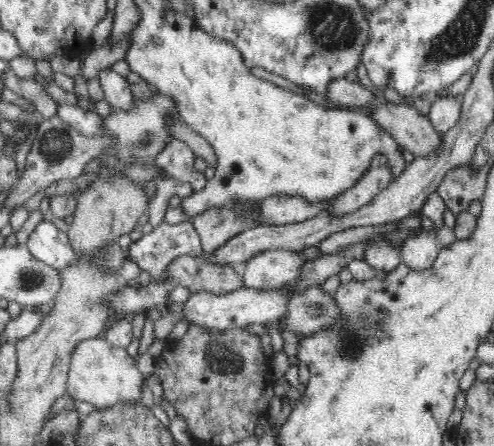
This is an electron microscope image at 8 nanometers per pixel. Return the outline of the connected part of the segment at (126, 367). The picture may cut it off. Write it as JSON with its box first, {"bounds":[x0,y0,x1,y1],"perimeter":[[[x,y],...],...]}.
{"bounds":[67,335,146,413],"perimeter":[[[104,335],[83,340],[73,348],[67,378],[67,393],[75,399],[94,404],[103,413],[118,404],[137,405],[140,403],[140,391],[146,385],[142,373],[138,371],[135,358],[126,353],[126,349],[115,347]]]}

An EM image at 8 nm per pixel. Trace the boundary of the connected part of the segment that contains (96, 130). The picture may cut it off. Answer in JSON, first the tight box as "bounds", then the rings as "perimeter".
{"bounds":[56,102,105,137],"perimeter":[[[58,102],[56,112],[62,127],[71,127],[86,137],[98,137],[105,132],[103,118],[98,116],[94,110],[85,112],[74,104]]]}

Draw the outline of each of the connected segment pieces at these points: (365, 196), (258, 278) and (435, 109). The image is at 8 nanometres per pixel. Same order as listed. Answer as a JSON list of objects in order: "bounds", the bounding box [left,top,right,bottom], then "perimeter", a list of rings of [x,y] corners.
[{"bounds":[328,154,391,216],"perimeter":[[[376,154],[366,172],[351,189],[340,193],[330,204],[328,214],[342,216],[358,210],[391,183],[390,165],[382,154]]]},{"bounds":[243,249,304,291],"perimeter":[[[284,249],[258,252],[246,264],[243,286],[266,291],[294,286],[298,274],[303,273],[304,262],[299,253]]]},{"bounds":[428,95,462,136],"perimeter":[[[438,95],[430,106],[428,118],[431,126],[442,136],[459,120],[462,110],[461,95]]]}]

